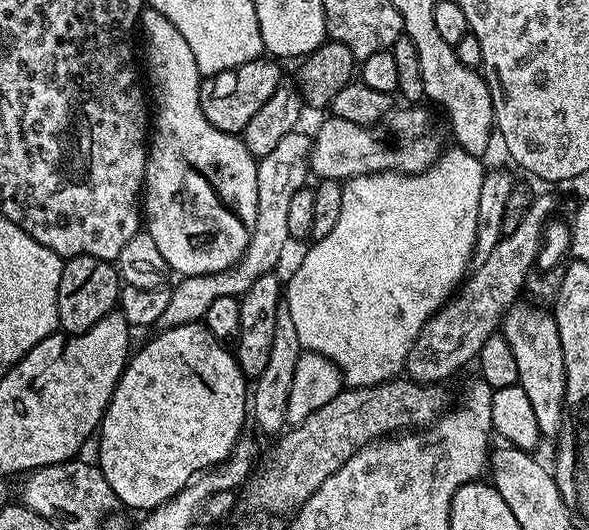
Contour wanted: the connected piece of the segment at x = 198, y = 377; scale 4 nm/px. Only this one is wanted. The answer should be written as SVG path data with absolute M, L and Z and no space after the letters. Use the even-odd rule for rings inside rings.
M202 322L181 325L180 327L168 327L158 333L160 335L156 339L149 340L140 351L138 348L130 356L128 365L123 370L123 376L119 378L119 383L115 387L115 392L109 401L107 412L103 414L103 421L100 423L97 432L97 440L99 439L97 465L101 469L101 473L105 473L105 481L109 481L109 486L124 508L126 506L132 507L133 510L139 511L138 513L148 513L155 507L169 502L179 490L185 488L189 477L193 476L193 473L197 473L198 470L218 467L226 462L235 443L244 434L243 422L248 422L249 419L249 380L244 375L243 370L239 368L239 363L235 360L234 354L219 340L215 339L213 333L209 333Z

